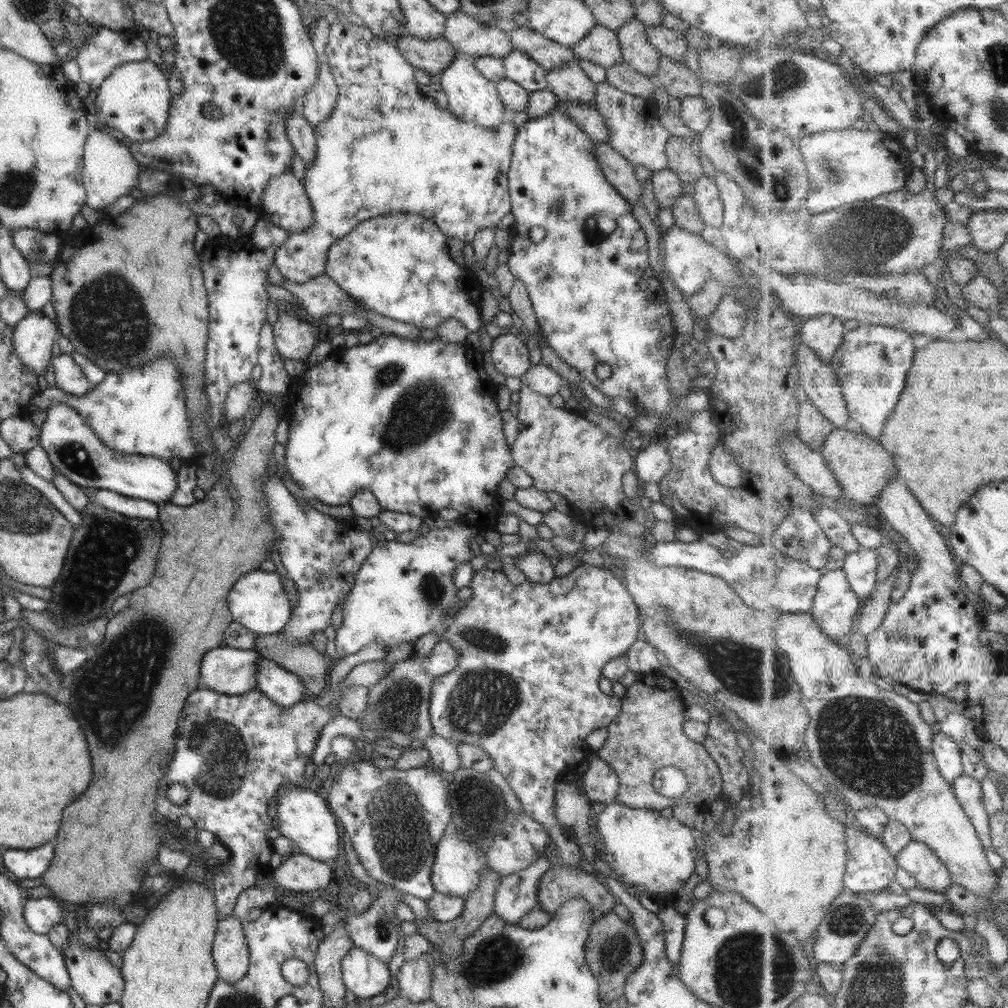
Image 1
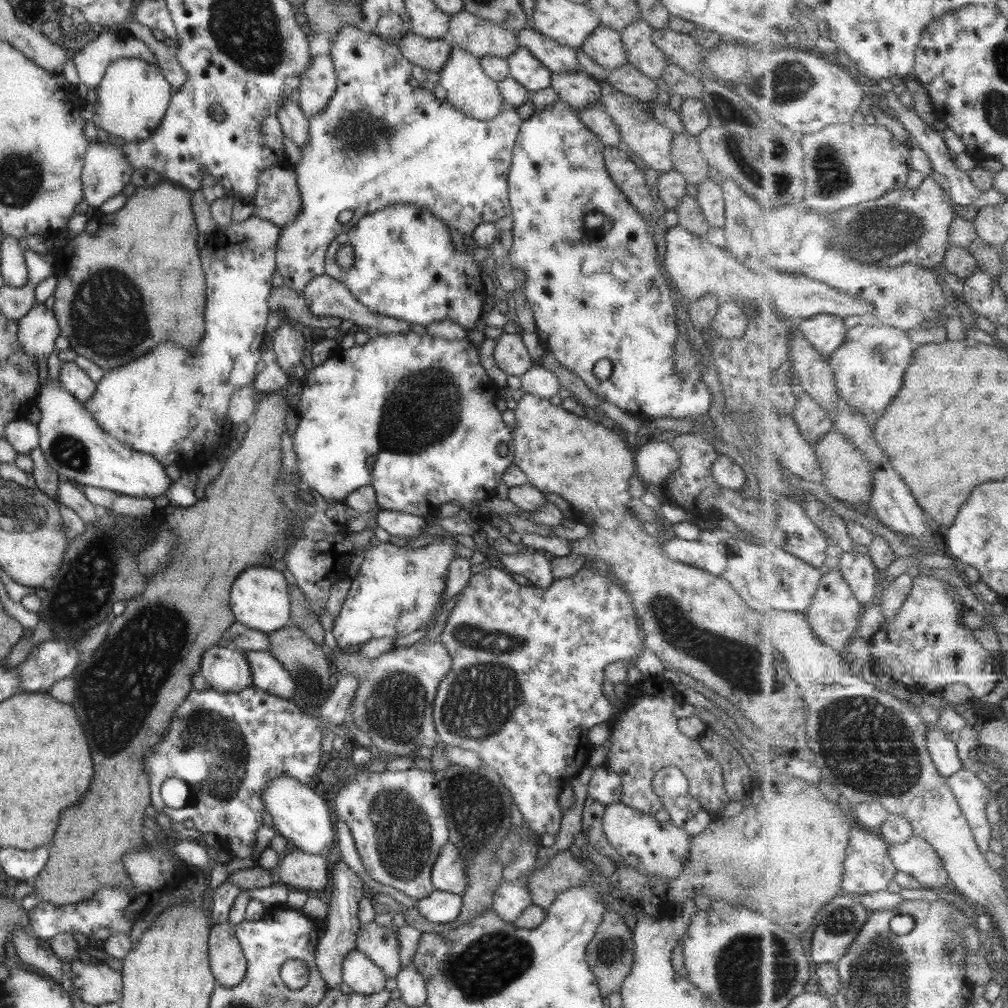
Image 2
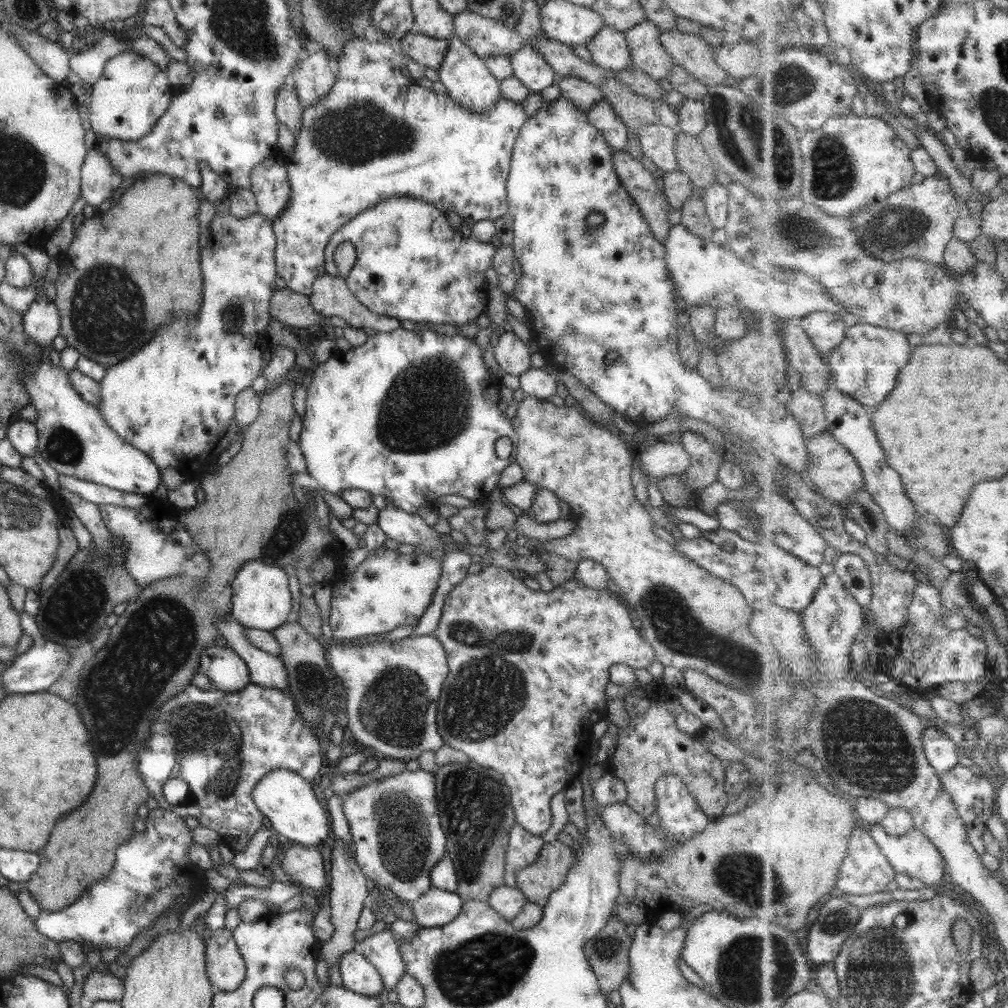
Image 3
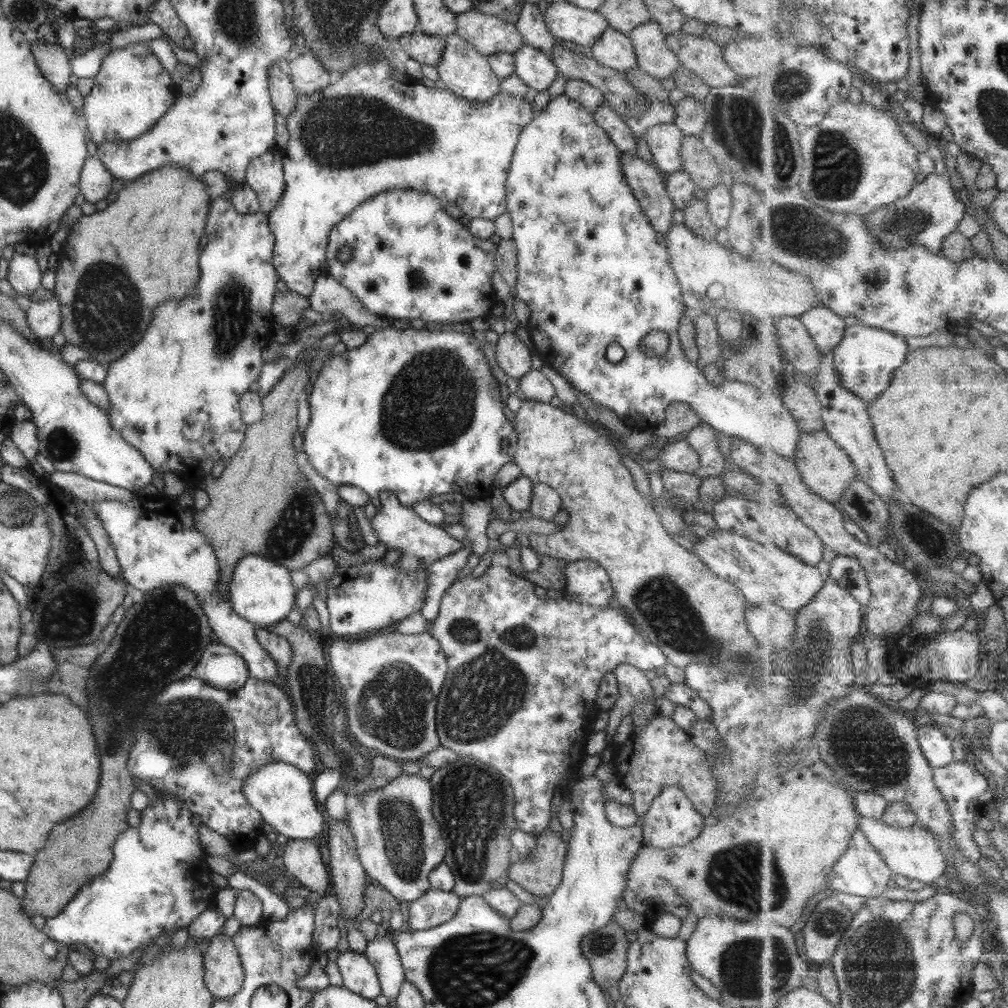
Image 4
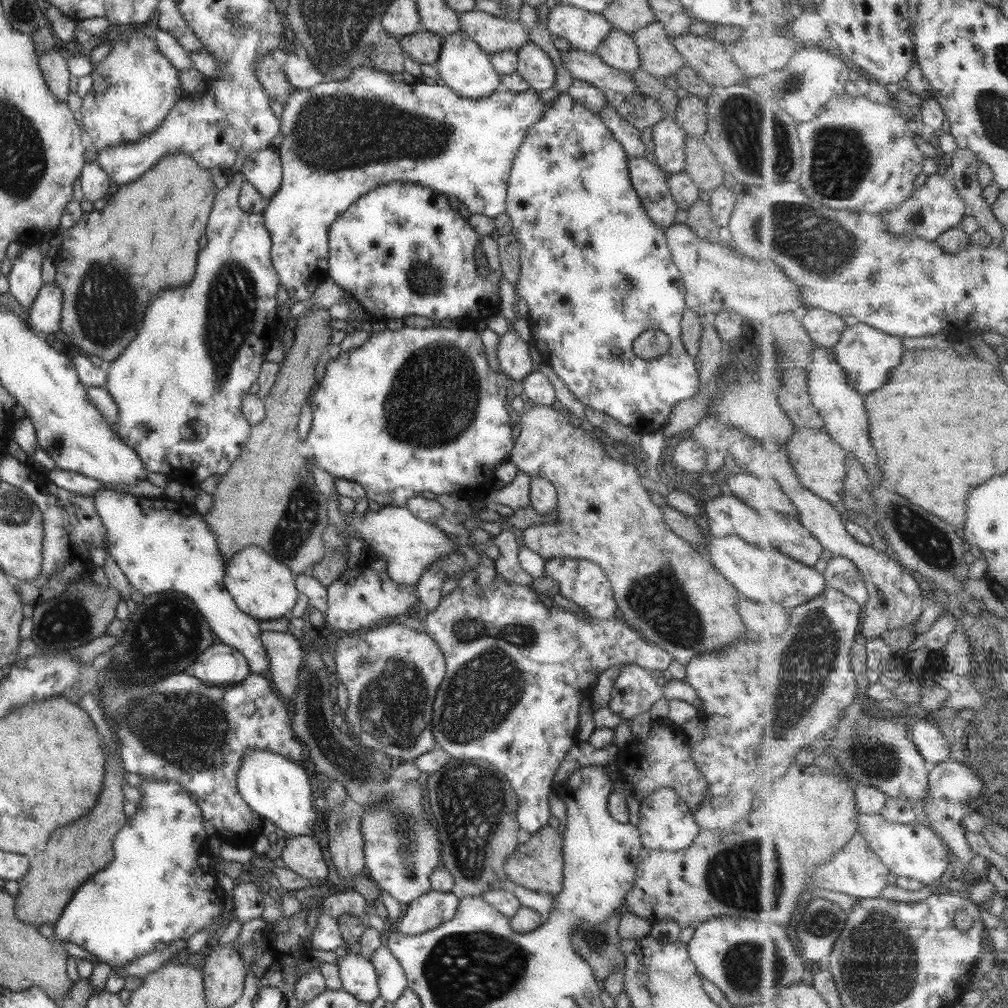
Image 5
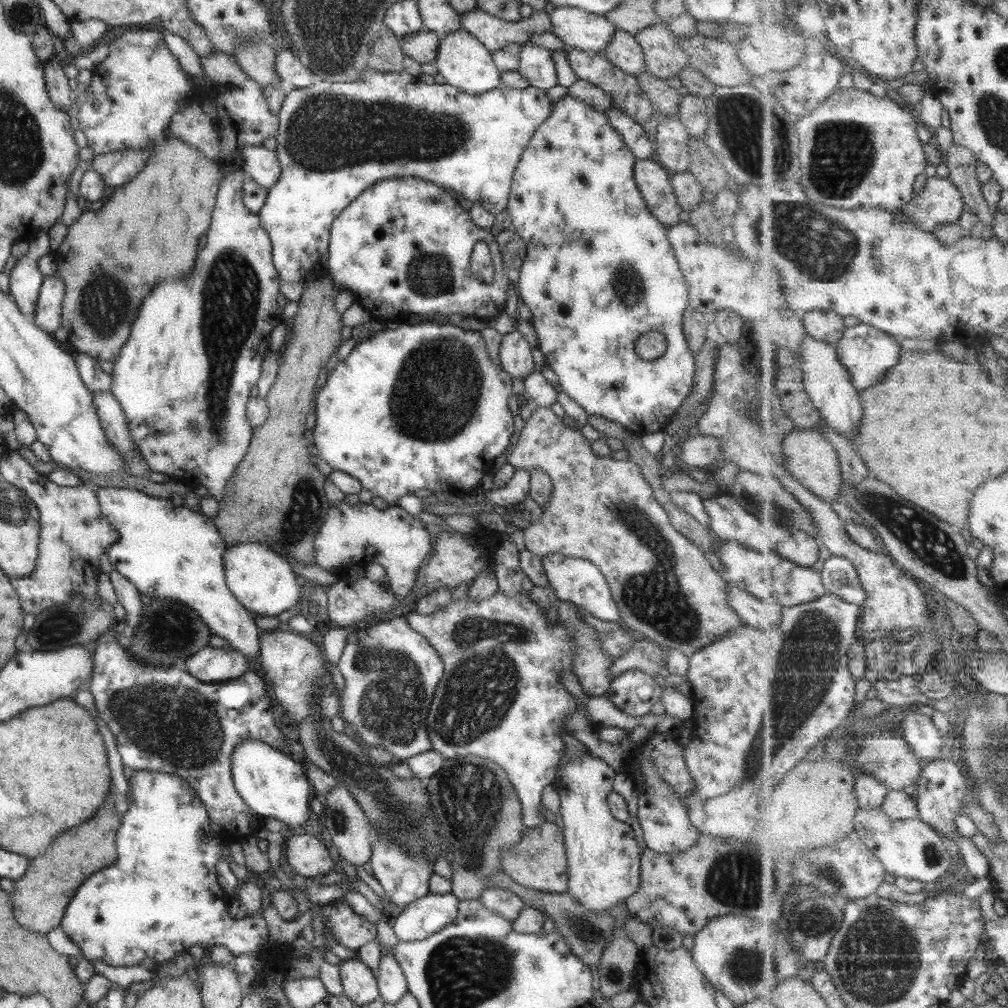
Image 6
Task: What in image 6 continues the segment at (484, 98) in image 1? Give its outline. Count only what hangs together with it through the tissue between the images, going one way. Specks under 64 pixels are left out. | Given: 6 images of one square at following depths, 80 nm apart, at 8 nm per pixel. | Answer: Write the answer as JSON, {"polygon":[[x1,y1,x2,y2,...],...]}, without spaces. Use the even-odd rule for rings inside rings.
{"polygon":[[459,29,439,37,435,70,445,78,448,85,458,88,465,94,483,94,486,90,501,85,500,72,494,66,491,53,471,34]]}

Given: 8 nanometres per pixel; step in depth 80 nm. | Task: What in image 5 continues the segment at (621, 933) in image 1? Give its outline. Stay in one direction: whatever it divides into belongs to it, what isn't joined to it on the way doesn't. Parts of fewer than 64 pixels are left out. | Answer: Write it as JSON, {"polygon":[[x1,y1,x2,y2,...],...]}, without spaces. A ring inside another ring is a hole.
{"polygon":[[611,914,598,923,579,923,570,932,573,951,591,968,597,980,605,980,609,972,625,966,619,951,618,919]]}

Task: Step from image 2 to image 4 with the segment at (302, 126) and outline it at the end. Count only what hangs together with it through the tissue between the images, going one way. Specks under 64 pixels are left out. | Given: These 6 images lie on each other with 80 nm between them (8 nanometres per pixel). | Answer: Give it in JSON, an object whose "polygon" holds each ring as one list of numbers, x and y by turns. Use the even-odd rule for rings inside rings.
{"polygon":[[276,64,269,66,267,76,270,103,274,110,286,119,286,116,293,110,297,100,297,94,294,92,290,76,281,72,281,68]]}

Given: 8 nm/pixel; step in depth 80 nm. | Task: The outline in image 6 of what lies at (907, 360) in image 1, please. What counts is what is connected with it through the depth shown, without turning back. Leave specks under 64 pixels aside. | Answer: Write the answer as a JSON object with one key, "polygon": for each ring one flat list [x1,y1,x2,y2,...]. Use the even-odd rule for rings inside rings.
{"polygon":[[859,324,845,329,844,337,835,344,840,361,848,367,853,384,859,391,872,388,884,380,889,369,899,364,903,349,899,339,876,326]]}

